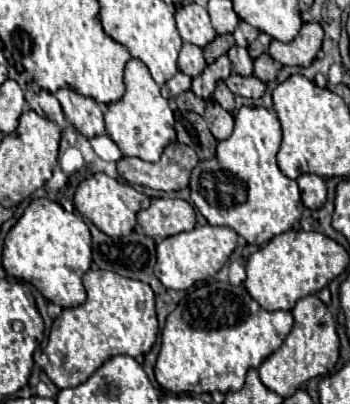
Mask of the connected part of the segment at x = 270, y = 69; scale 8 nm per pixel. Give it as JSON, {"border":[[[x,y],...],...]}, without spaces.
{"border":[[[260,55],[256,61],[254,61],[254,75],[262,81],[262,83],[268,83],[268,81],[274,81],[276,79],[276,73],[278,73],[278,67],[274,63],[274,59],[270,55]]]}

